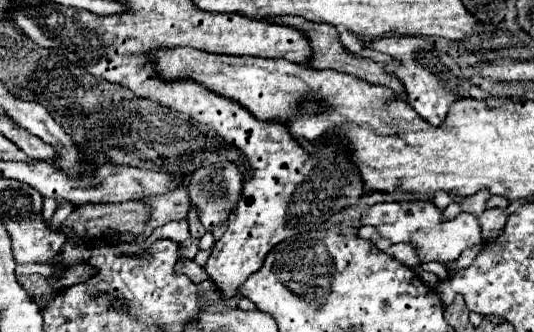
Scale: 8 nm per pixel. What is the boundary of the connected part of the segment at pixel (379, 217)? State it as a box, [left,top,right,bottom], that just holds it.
[361,201,483,263]

